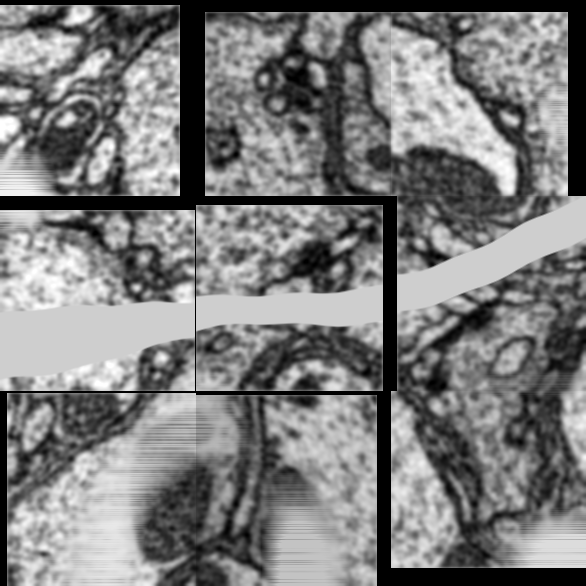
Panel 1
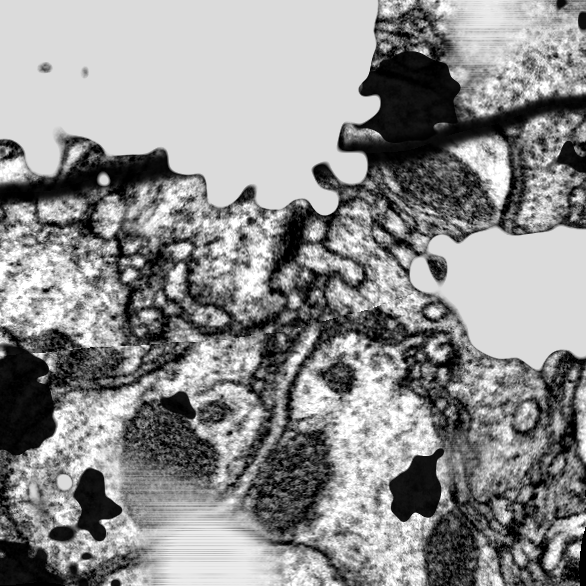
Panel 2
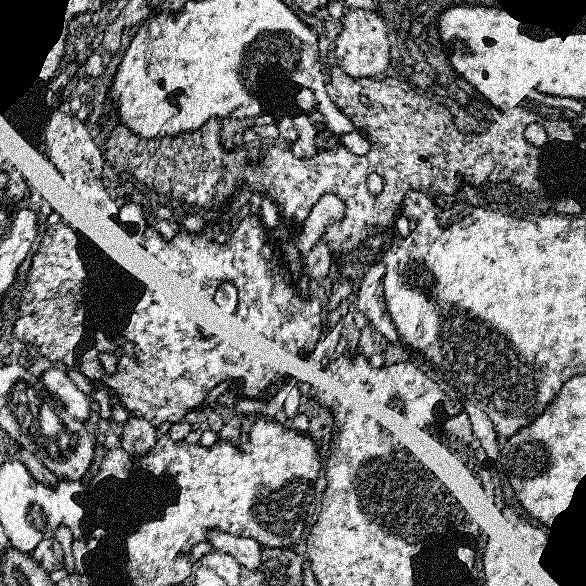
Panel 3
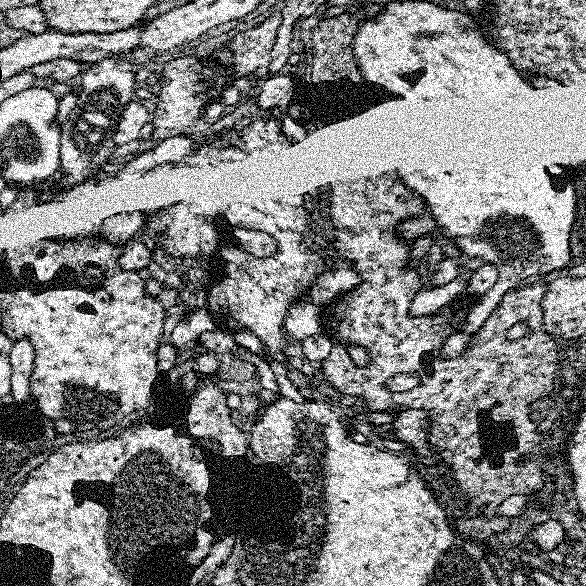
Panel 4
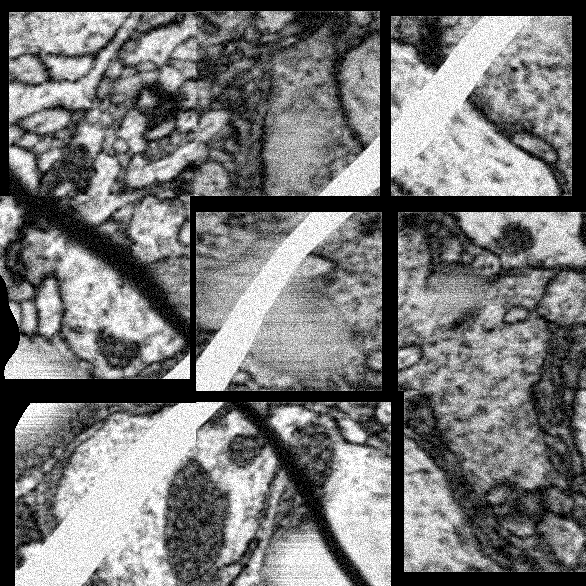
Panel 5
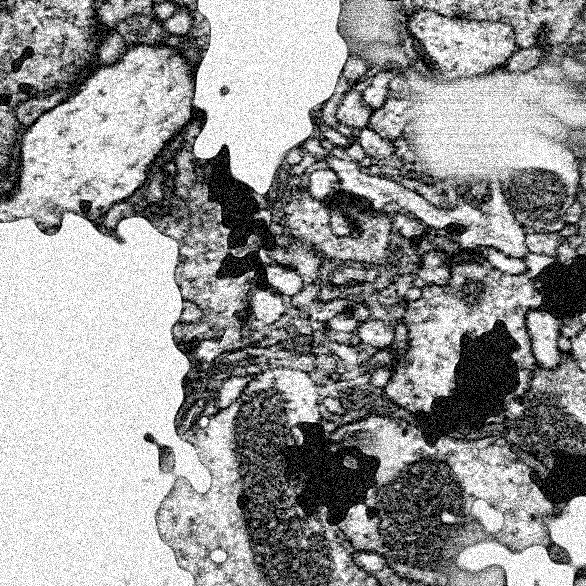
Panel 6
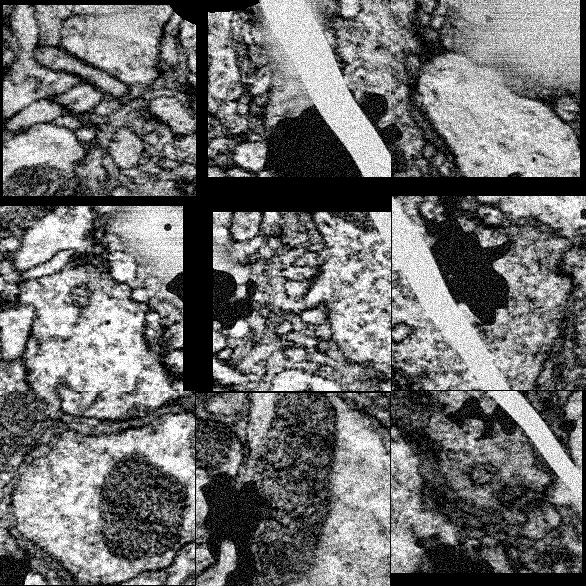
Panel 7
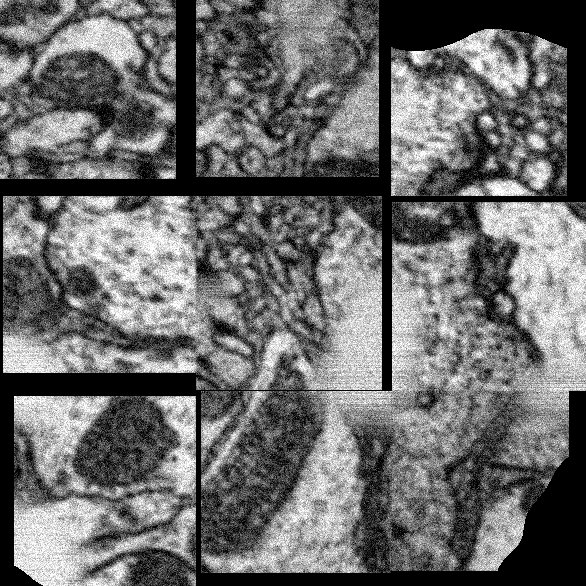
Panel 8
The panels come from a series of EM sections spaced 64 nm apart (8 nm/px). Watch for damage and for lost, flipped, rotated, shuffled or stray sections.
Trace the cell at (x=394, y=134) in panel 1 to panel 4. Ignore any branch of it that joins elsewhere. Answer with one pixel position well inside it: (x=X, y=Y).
(x=488, y=183)

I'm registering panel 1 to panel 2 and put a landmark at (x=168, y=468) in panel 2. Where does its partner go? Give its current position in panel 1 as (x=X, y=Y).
(x=182, y=497)

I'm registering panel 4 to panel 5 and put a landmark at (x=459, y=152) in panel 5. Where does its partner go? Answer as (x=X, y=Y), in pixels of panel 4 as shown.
(x=471, y=90)

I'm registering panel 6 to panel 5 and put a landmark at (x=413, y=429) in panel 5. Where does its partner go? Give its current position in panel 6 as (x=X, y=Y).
(x=195, y=390)

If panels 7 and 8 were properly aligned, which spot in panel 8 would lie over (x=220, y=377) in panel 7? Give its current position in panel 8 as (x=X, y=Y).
(x=223, y=319)

